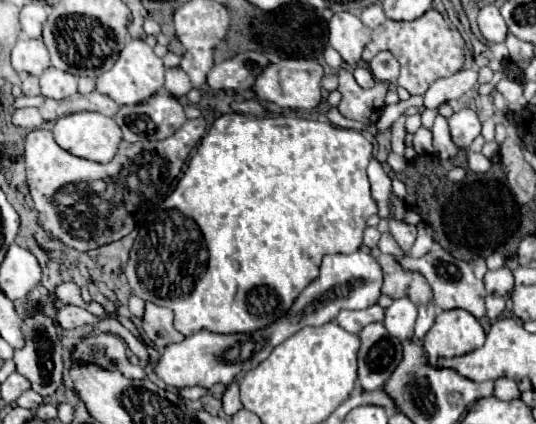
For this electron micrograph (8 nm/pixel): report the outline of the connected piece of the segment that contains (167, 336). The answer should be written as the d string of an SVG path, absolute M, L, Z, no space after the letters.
M146 302L146 314L142 318L142 334L156 348L164 348L168 344L184 340L184 336L172 326L172 316L174 314L170 312L170 308Z

